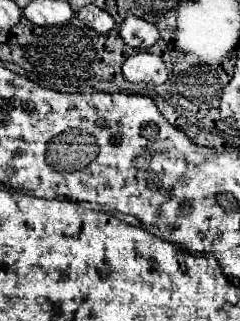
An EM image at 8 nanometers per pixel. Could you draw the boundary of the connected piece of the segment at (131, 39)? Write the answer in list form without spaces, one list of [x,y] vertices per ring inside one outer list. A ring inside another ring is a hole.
[[[135,16],[125,18],[125,22],[119,28],[119,34],[127,46],[139,48],[139,50],[149,48],[159,40],[159,30],[153,24]]]

